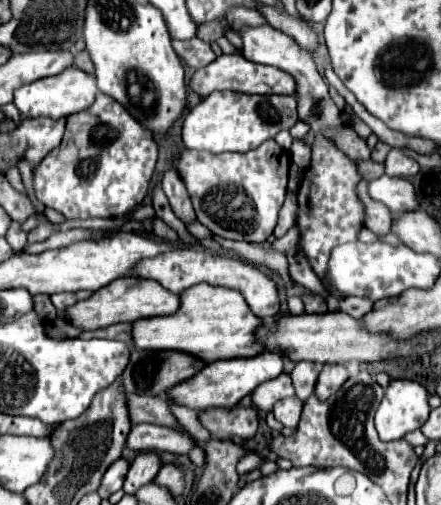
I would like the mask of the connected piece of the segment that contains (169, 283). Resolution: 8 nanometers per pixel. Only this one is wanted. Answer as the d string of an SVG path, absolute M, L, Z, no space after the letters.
M177 248L177 250L163 252L163 254L157 254L153 258L145 258L141 262L137 262L133 274L137 278L151 278L175 294L183 292L185 288L189 288L197 282L227 286L227 288L239 290L245 296L245 300L247 300L247 304L255 316L259 316L263 320L271 320L279 314L279 298L277 298L275 282L271 278L267 278L257 266L247 264L235 256L217 256L217 254L201 252L197 248L187 248L187 250Z

